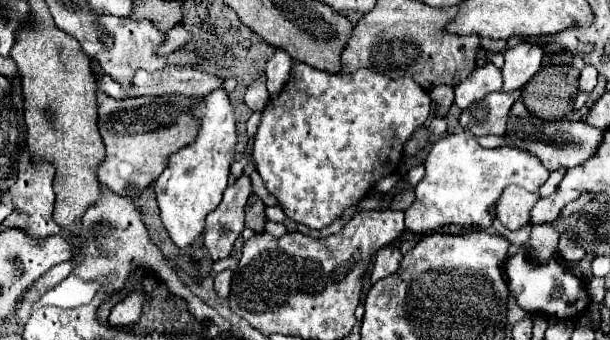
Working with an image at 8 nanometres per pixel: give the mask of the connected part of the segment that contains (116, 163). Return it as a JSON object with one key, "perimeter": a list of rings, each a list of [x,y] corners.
{"perimeter":[[[96,91],[98,129],[106,147],[106,157],[98,167],[98,181],[120,195],[134,199],[148,183],[164,171],[168,155],[176,153],[196,137],[196,119],[186,113],[186,107],[198,97],[138,97],[116,101],[104,91]]]}

